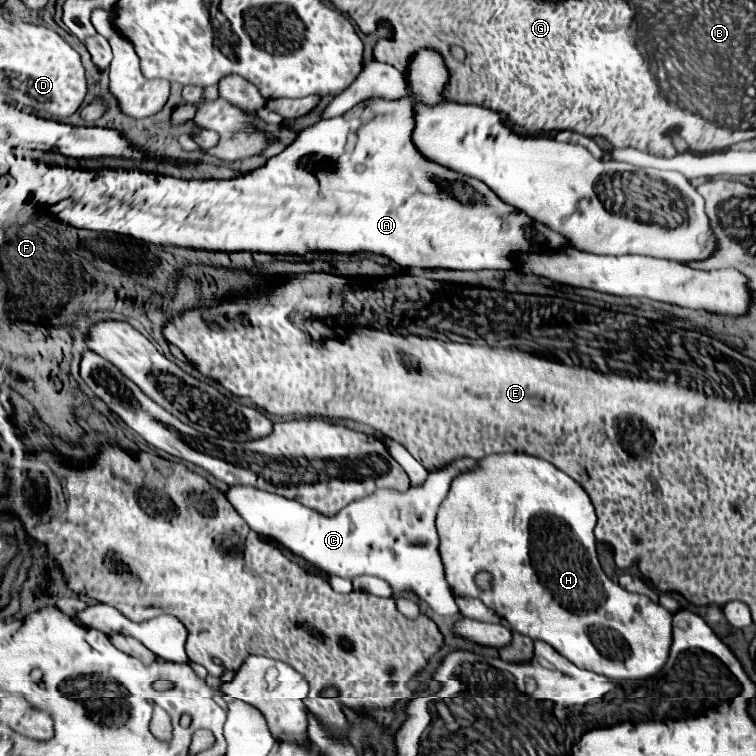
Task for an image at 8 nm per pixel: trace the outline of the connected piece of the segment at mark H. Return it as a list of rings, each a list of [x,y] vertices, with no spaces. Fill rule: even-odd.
[[[513,452],[491,454],[483,460],[479,460],[479,466],[475,470],[459,474],[451,482],[449,494],[441,502],[437,518],[435,518],[435,526],[437,526],[437,534],[439,534],[439,556],[441,556],[441,562],[443,562],[445,580],[447,580],[447,584],[449,584],[449,588],[455,596],[459,596],[459,598],[479,598],[489,610],[493,610],[497,616],[507,620],[513,632],[519,632],[519,634],[529,636],[533,640],[547,642],[561,656],[565,656],[569,662],[573,662],[575,666],[579,666],[583,670],[603,674],[611,680],[643,680],[643,678],[655,676],[655,672],[659,672],[663,668],[663,664],[667,662],[667,656],[669,656],[671,618],[673,616],[661,604],[651,602],[647,596],[627,592],[619,584],[615,584],[607,578],[607,574],[601,570],[601,564],[599,564],[597,552],[595,552],[595,536],[593,536],[595,524],[597,524],[595,508],[593,508],[587,492],[573,478],[569,478],[565,472],[561,472],[559,468],[555,468],[547,460],[541,460],[541,458],[535,458],[535,456],[529,456],[529,454],[513,454]],[[479,570],[487,570],[487,572],[493,574],[493,586],[487,592],[481,592],[473,582],[473,578]]]

